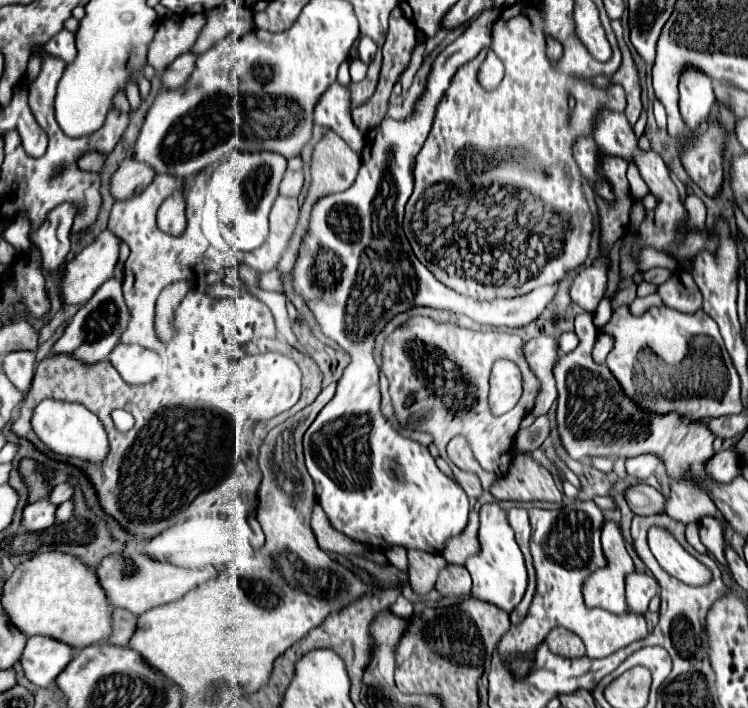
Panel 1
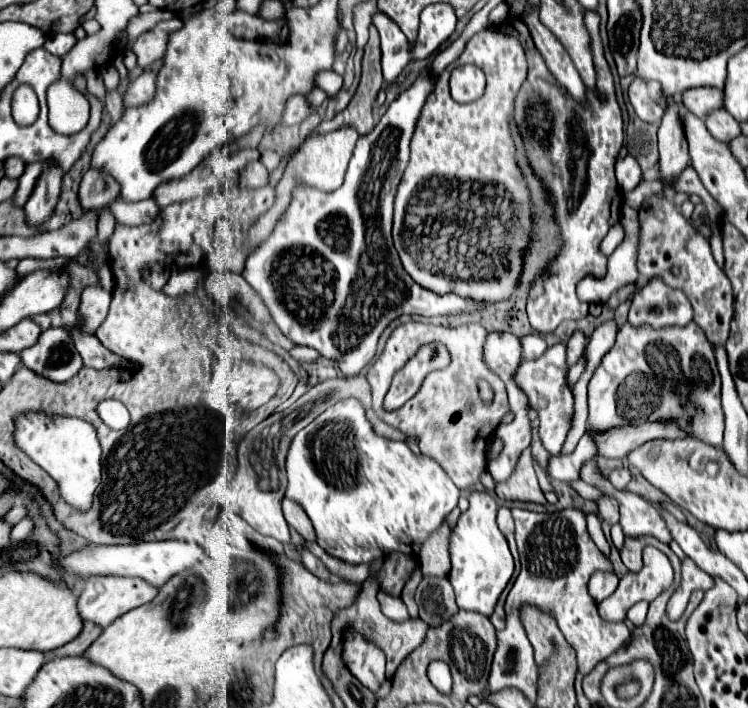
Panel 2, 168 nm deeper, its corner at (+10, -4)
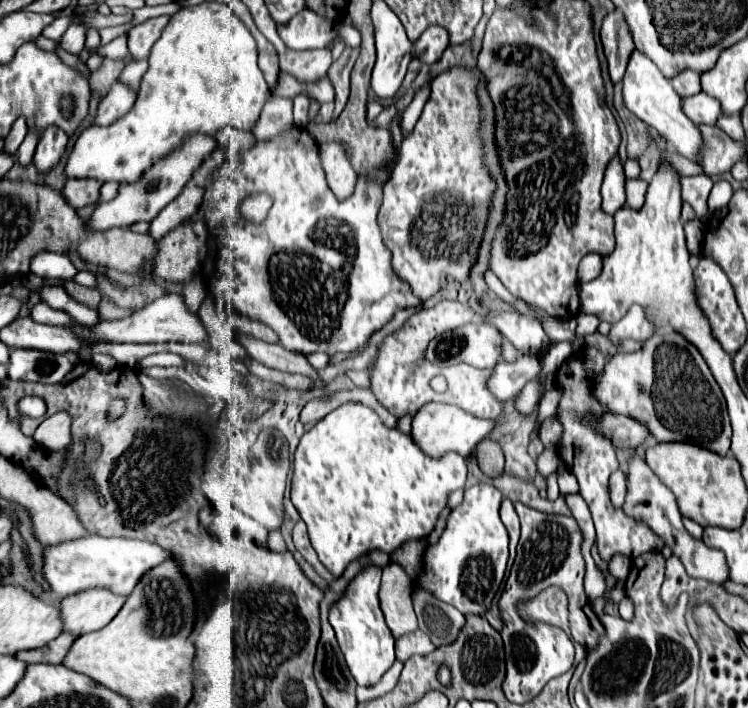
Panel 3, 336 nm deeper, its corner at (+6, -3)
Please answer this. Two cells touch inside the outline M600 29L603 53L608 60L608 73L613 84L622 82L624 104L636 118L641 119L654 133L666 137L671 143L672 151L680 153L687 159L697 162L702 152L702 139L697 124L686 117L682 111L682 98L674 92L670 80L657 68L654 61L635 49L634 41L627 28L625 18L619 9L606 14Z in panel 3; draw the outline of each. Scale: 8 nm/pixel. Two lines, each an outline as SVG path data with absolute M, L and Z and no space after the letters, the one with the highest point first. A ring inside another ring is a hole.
M619 9L606 14L600 29L600 41L602 41L603 53L608 60L608 73L613 84L622 81L626 72L627 62L632 50L635 49L634 41L627 28L625 18Z
M633 49L621 82L626 108L636 118L641 119L646 126L649 126L654 133L666 137L671 143L672 151L678 152L696 163L699 153L703 149L697 124L686 117L682 111L683 97L674 92L670 80L659 71L654 61L645 53L641 53L639 49Z

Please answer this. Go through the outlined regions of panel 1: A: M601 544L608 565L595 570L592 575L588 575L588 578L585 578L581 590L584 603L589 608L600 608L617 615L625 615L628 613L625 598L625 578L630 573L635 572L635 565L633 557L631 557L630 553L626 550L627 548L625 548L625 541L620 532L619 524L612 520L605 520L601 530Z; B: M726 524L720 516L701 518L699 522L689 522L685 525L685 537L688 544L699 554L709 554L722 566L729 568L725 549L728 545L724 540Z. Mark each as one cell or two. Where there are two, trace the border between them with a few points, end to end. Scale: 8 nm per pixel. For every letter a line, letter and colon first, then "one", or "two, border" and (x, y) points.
A: one
B: two, border (699, 522), (699, 539), (707, 552)

